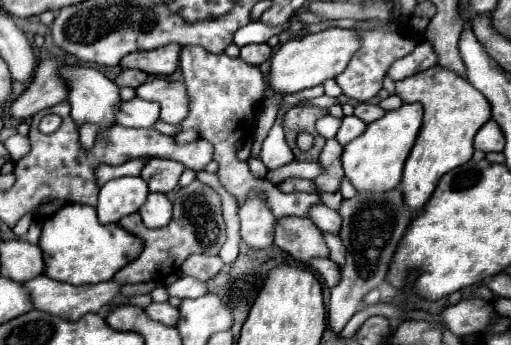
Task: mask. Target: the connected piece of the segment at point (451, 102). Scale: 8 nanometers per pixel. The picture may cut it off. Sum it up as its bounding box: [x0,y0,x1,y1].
[396,66,490,218]

